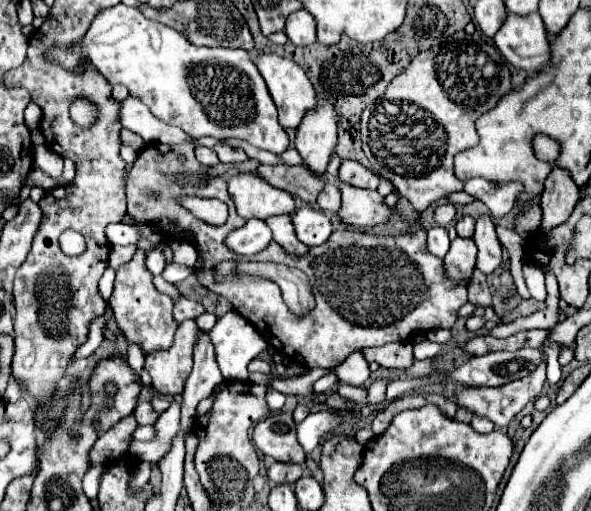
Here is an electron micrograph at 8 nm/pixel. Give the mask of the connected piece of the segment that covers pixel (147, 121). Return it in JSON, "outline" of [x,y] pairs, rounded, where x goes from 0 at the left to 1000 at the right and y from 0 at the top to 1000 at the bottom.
{"outline":[[[213,190],[213,194],[206,198],[200,237],[203,237],[203,245],[206,245],[210,252],[217,252],[217,256],[223,256],[223,260],[234,260],[247,280],[294,284],[294,280],[318,276],[327,280],[332,288],[349,286],[360,290],[374,276],[359,268],[328,272],[315,264],[315,260],[308,260],[305,252],[274,241],[271,233],[264,233],[264,229],[247,213],[247,205],[234,202],[227,190]]]}

